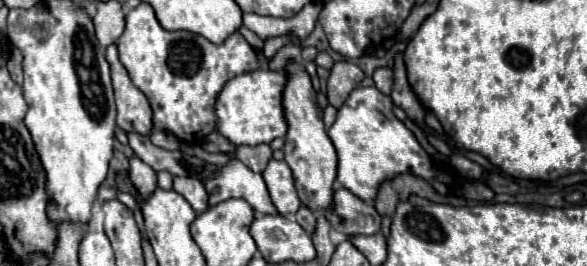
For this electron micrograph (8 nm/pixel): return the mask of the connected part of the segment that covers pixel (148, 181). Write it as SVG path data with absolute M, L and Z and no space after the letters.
M134 156L130 160L128 176L130 176L130 184L136 188L136 200L138 202L142 202L154 194L154 190L158 186L156 172L148 164L144 164L140 158Z

